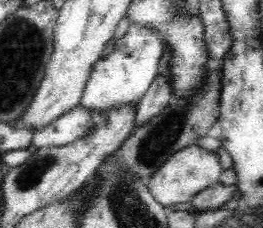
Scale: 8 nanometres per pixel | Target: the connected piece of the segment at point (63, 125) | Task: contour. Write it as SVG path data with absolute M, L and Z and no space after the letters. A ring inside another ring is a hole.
M81 105L70 109L55 119L47 127L33 133L31 144L37 149L42 147L62 147L82 139L95 129L92 116Z

